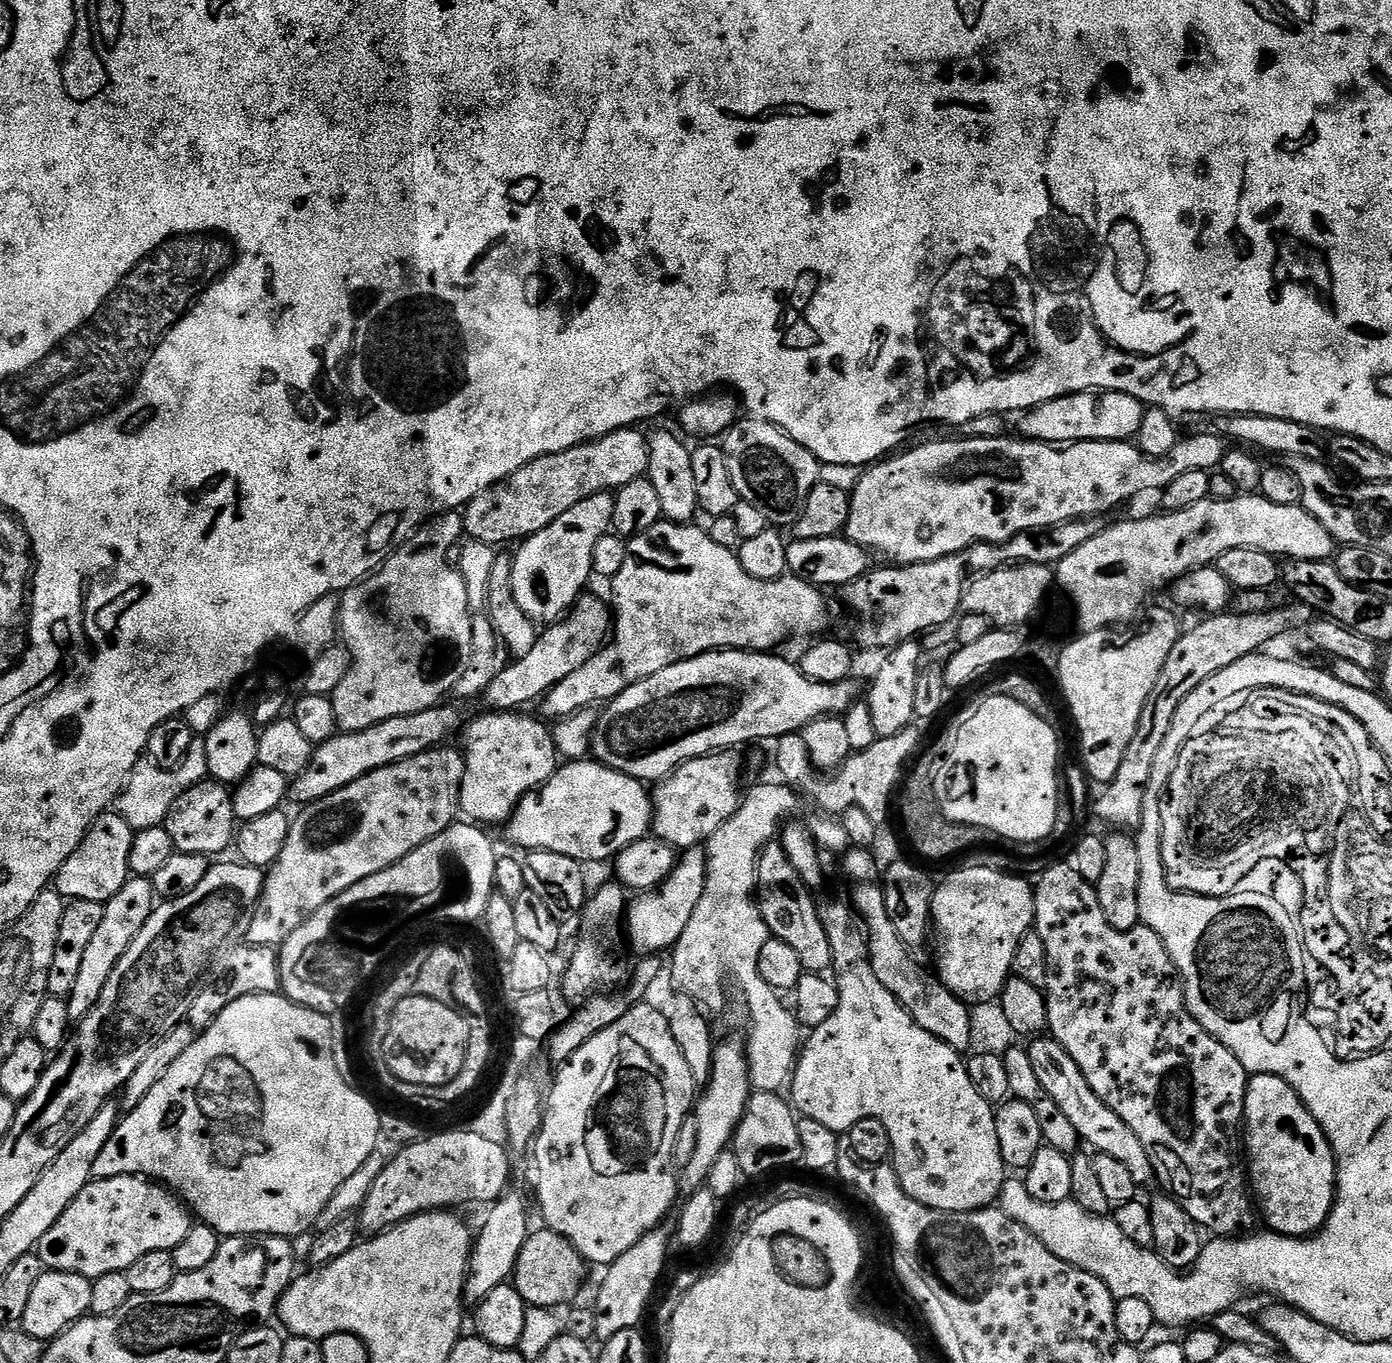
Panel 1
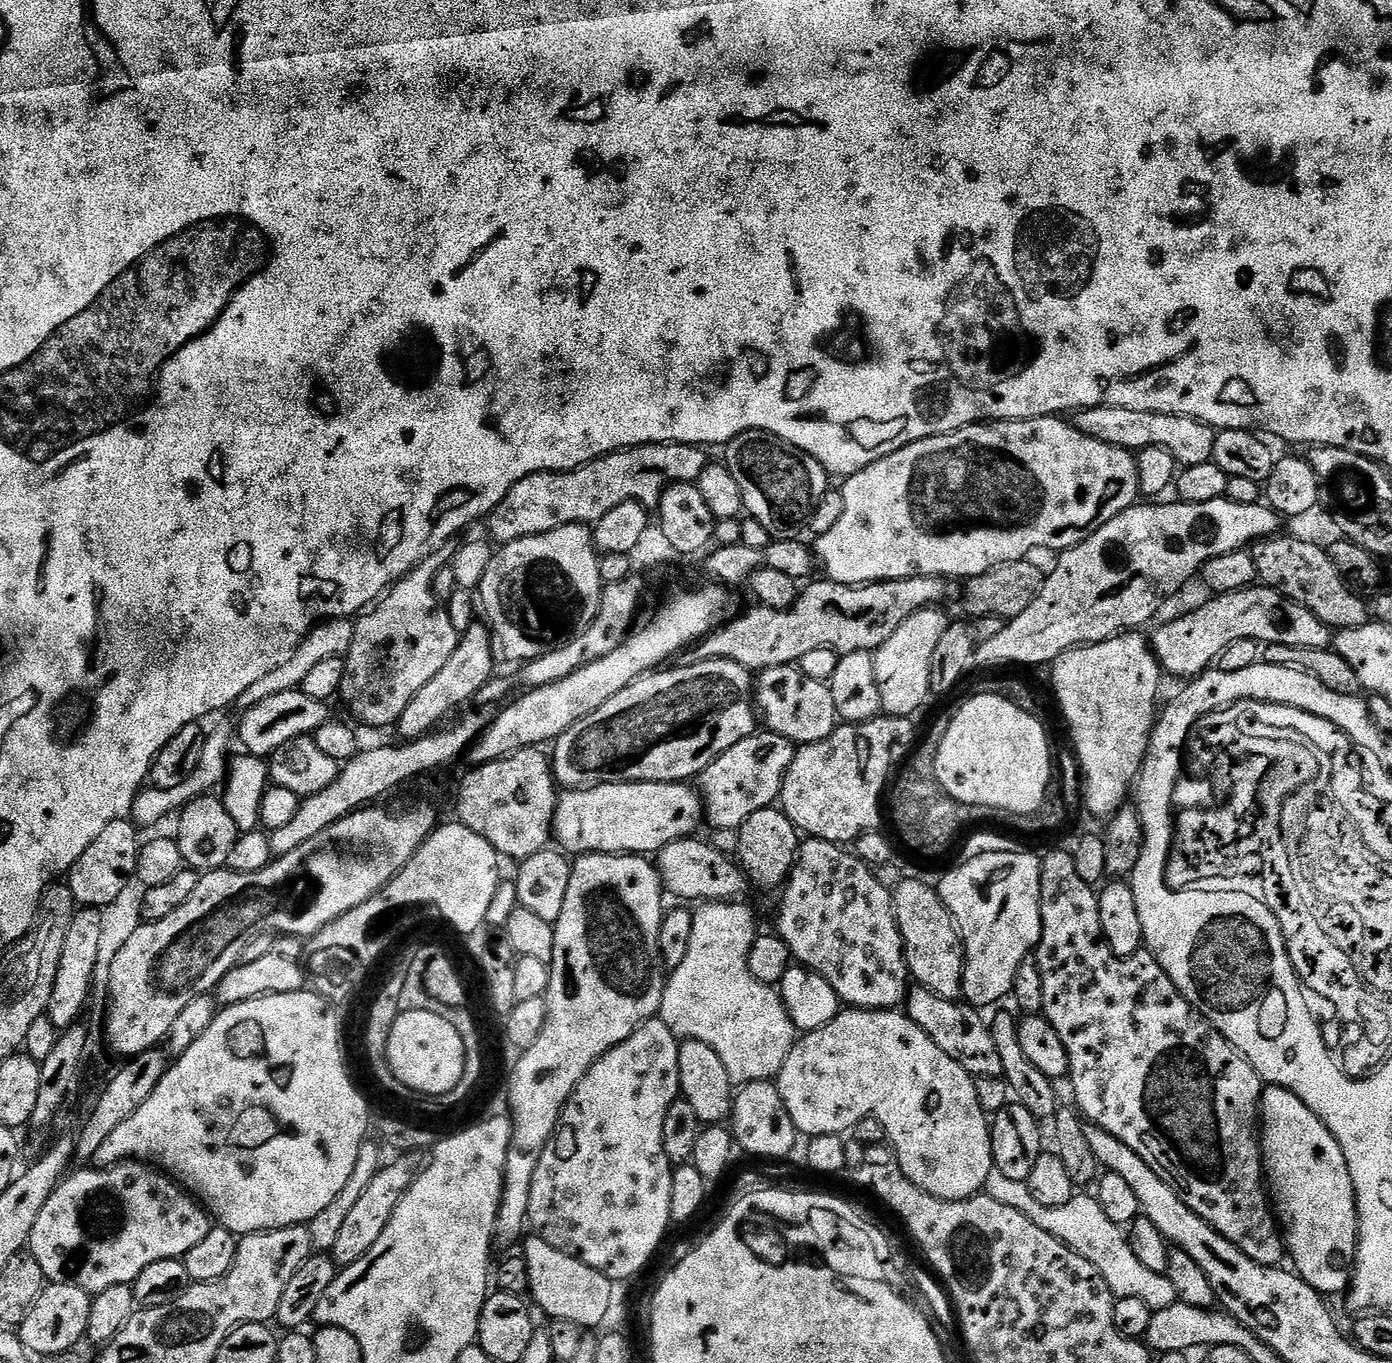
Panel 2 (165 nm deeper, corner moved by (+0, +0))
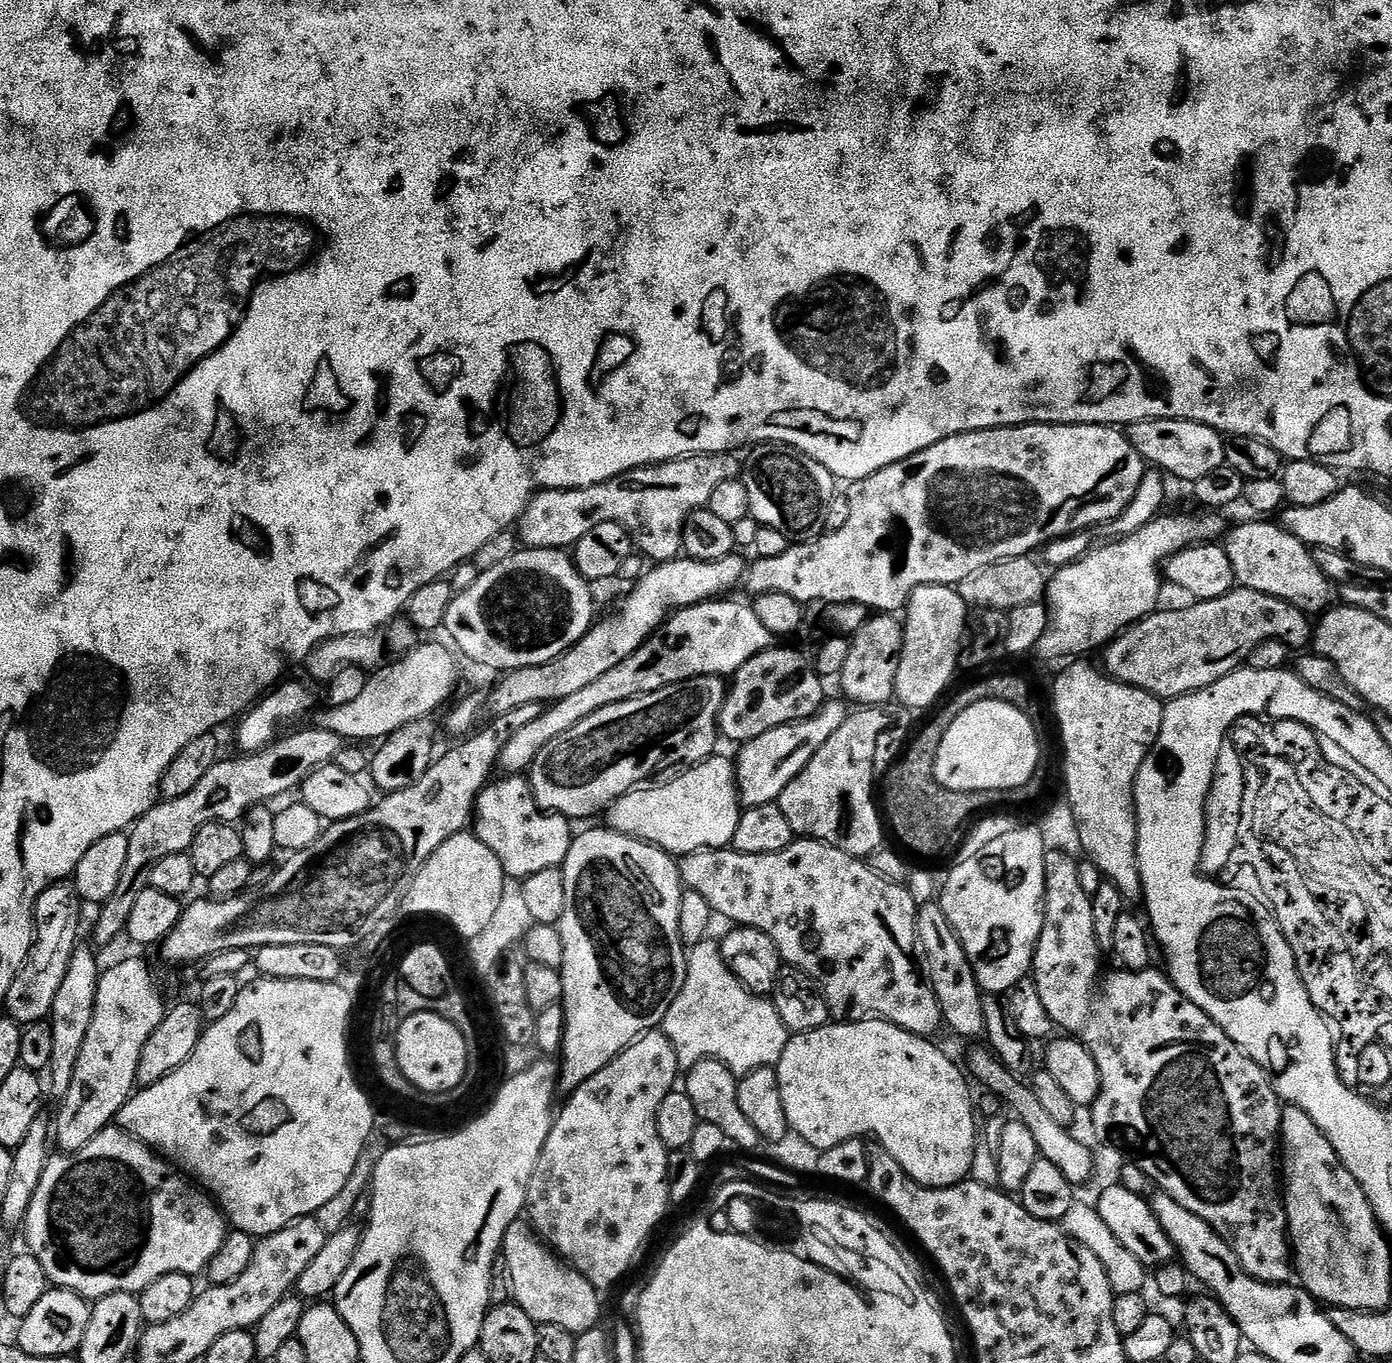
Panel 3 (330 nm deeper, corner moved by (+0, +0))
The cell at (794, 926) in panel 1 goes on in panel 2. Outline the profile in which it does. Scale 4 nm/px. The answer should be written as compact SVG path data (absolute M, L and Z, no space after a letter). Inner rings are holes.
M773 806L750 814L746 822L736 832L736 850L738 863L749 881L760 888L779 889L796 864L796 855L800 852L801 833L796 831L794 822L786 818L783 808Z

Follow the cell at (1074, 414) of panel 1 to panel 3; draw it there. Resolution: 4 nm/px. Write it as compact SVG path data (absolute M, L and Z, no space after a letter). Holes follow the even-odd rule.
M1143 420L1131 425L1126 435L1145 462L1169 477L1195 482L1202 474L1225 467L1225 437L1205 424L1189 420Z

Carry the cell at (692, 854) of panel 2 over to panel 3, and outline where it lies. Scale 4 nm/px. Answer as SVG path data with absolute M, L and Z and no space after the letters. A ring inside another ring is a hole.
M796 838L793 839L790 846L786 846L786 850L778 850L774 854L742 854L731 847L704 848L701 852L691 852L688 856L679 857L678 867L681 885L687 891L702 894L702 898L706 898L706 902L710 902L712 911L717 917L725 916L726 919L733 920L731 923L736 926L762 930L762 934L766 934L766 938L770 938L770 942L774 942L774 946L778 946L778 954L785 965L805 972L815 982L816 987L824 993L828 1003L828 1011L833 1021L888 1020L902 1030L913 1032L915 1036L925 1038L935 1037L935 1032L942 1028L938 998L934 994L931 984L928 983L921 965L920 968L916 965L916 956L918 960L918 945L916 943L918 906L905 885L891 884L886 882L886 878L878 878L878 874L874 874L874 870L870 870L861 857L846 854L820 840Z

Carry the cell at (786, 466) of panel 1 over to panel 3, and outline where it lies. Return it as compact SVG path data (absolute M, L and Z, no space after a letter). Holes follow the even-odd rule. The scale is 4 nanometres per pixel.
M758 444L751 449L752 452L742 464L742 479L746 486L746 495L750 498L749 516L753 516L756 523L762 528L773 528L788 536L789 541L804 542L815 538L824 532L826 510L830 510L830 502L838 494L838 481L836 477L826 470L814 458L802 454L797 448L787 448L784 444Z

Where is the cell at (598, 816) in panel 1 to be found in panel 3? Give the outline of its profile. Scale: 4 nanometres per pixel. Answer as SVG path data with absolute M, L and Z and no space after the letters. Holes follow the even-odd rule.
M713 754L700 764L681 771L667 782L653 786L641 786L618 798L606 813L607 827L624 836L633 836L636 840L645 840L673 857L688 856L691 852L701 852L704 848L727 848L738 830L742 805L740 791L736 788L736 765L731 759Z

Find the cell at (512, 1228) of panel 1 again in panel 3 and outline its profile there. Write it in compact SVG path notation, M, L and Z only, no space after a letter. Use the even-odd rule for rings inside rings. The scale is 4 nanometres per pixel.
M607 826L592 828L573 839L570 850L566 854L562 865L564 881L566 882L566 910L562 910L562 918L558 925L562 934L562 1005L565 1014L565 1030L562 1051L558 1056L558 1088L561 1093L571 1094L576 1091L586 1078L594 1078L598 1070L605 1068L618 1054L622 1054L640 1036L659 1029L663 1025L670 1006L674 1006L674 998L682 990L688 973L688 952L682 942L682 934L678 930L678 910L680 909L680 870L677 861L667 852L648 844L645 840L636 840L633 836L624 836L620 832L613 832Z

